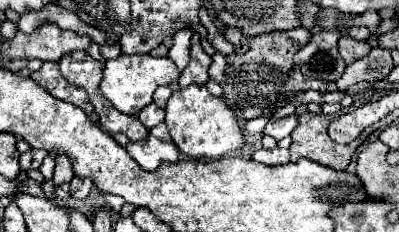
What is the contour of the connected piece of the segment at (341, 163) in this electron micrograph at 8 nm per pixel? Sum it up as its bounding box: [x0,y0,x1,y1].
[290,113,360,171]

